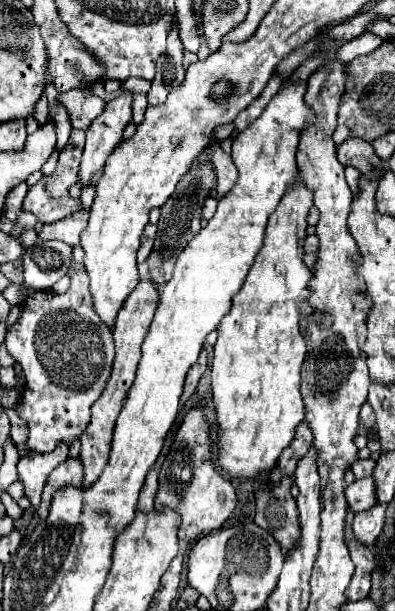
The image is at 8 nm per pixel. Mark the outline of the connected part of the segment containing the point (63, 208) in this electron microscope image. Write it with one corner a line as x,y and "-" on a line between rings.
72,129
66,147
60,151
56,171
52,175
48,175
48,177
40,179
36,185
32,185
28,189
28,195
26,195
24,203
22,203
22,209
28,211
28,213
32,213
40,223
60,221
60,219
66,219
72,213
76,213
76,211
82,209
80,199
74,199
70,195
70,187
74,183
78,183
78,167
80,167
80,157
82,157
84,145
85,132
83,130

